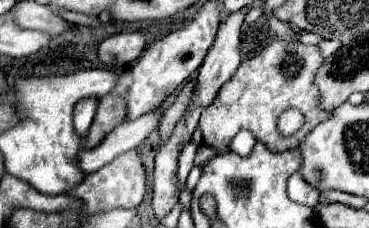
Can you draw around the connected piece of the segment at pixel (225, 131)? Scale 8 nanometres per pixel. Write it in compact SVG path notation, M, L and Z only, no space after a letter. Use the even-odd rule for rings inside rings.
M271 39L261 45L249 59L245 59L237 73L219 89L215 101L203 109L199 127L203 131L203 141L211 147L229 145L239 129L249 129L257 141L263 141L271 151L295 149L299 141L321 121L331 117L331 113L319 109L319 91L313 85L313 77L321 67L323 57L315 45L301 45L295 41ZM287 109L299 109L305 117L303 127L291 135L283 137L275 131L277 117Z

